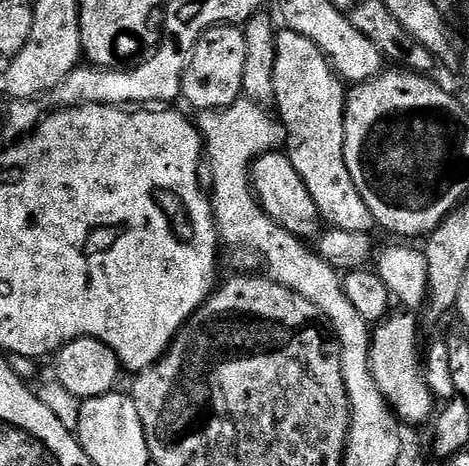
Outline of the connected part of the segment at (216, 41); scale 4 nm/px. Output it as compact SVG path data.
M220 24L207 29L195 44L187 60L187 69L183 71L182 99L188 100L199 112L216 112L218 108L233 106L243 96L245 78L245 34L243 28L234 24Z

